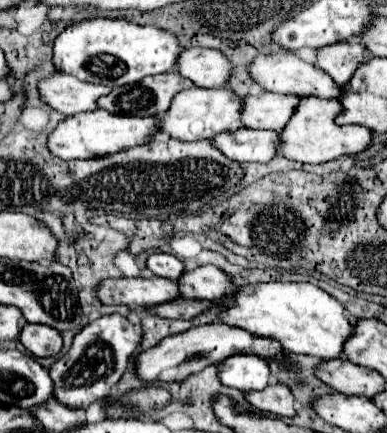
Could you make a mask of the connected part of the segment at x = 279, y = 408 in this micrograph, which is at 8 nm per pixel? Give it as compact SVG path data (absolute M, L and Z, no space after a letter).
M268 385L262 391L246 393L252 407L280 417L294 417L294 395L286 385Z

